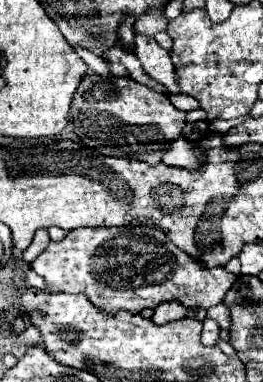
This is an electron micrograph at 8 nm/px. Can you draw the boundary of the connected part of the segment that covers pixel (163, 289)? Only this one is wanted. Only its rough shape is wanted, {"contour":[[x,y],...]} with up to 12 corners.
{"contour":[[149,226],[71,230],[47,292],[135,314],[223,302],[239,279]]}

